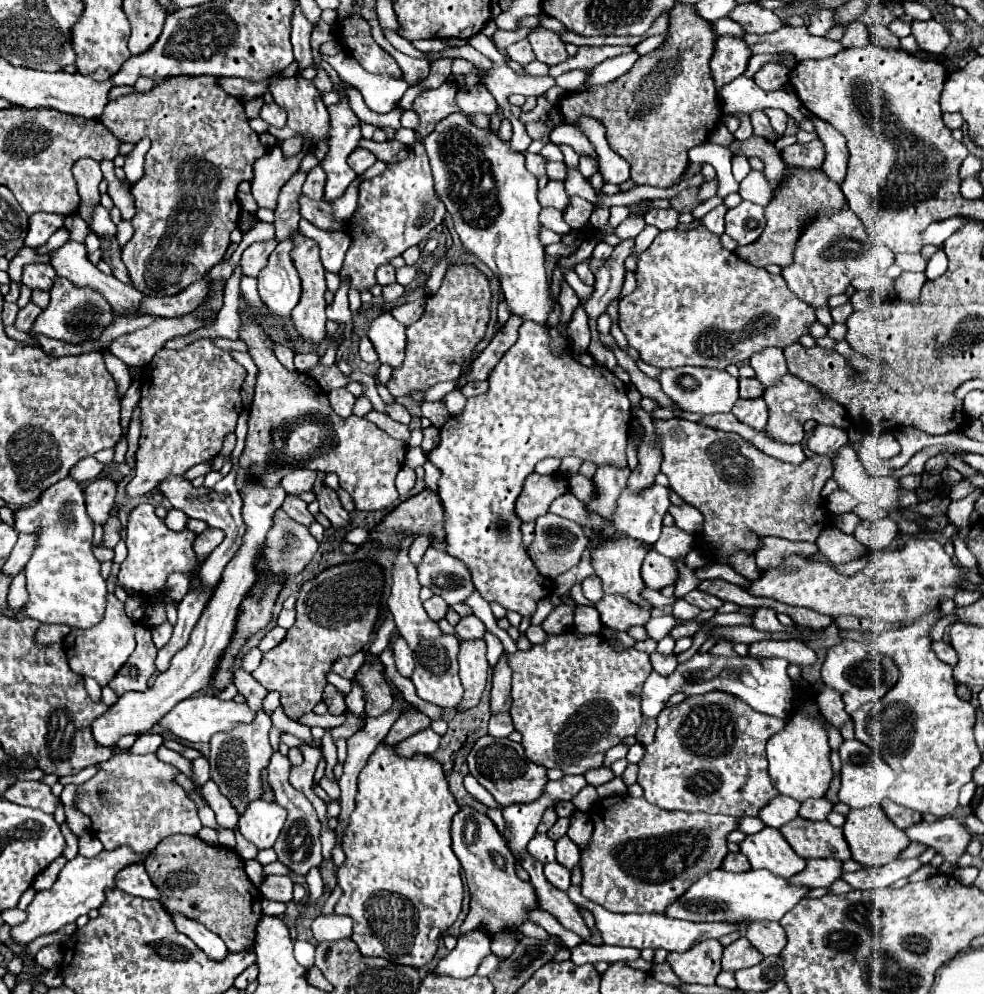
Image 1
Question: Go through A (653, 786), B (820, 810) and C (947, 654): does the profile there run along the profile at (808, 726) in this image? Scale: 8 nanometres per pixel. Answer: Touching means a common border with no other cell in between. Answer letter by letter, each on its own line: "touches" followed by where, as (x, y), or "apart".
A: touches (767, 760)
B: touches (813, 798)
C: apart

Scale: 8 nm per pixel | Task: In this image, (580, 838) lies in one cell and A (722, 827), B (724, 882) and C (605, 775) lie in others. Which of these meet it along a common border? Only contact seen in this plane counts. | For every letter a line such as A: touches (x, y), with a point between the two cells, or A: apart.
A: touches (593, 829)
B: apart
C: apart

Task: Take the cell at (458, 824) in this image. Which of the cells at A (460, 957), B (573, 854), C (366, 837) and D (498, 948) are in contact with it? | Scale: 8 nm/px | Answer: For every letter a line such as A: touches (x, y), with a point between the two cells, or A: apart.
A: touches (476, 930)
B: apart
C: touches (451, 840)
D: touches (505, 931)

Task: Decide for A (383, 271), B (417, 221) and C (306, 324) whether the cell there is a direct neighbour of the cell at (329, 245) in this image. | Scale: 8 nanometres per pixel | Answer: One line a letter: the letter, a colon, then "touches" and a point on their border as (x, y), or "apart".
A: apart
B: touches (347, 249)
C: touches (318, 248)

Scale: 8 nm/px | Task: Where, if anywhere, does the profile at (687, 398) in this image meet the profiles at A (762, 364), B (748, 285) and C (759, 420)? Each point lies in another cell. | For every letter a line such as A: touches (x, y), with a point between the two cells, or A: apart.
A: apart
B: touches (694, 365)
C: touches (734, 404)

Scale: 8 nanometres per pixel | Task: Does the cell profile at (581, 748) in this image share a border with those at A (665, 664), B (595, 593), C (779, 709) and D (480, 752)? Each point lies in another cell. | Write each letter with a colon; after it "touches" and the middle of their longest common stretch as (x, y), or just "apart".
A: touches (650, 662)
B: apart
C: touches (641, 696)
D: touches (529, 759)

